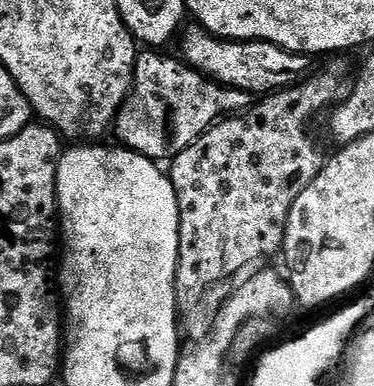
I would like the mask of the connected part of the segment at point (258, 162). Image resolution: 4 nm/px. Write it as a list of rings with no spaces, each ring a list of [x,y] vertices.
[[[315,72],[313,75],[306,78],[306,80],[301,81],[298,85],[292,86],[291,89],[281,89],[279,93],[272,93],[266,96],[263,96],[261,99],[255,100],[253,104],[251,104],[250,108],[246,110],[244,113],[240,113],[237,115],[226,115],[221,119],[214,122],[213,125],[210,126],[210,130],[208,130],[204,135],[200,135],[200,139],[196,139],[196,143],[192,143],[189,145],[187,149],[184,151],[180,151],[180,155],[176,155],[172,158],[168,165],[168,176],[170,182],[174,184],[174,190],[176,191],[176,199],[178,200],[178,206],[180,207],[180,231],[178,234],[180,235],[180,247],[178,248],[178,266],[176,267],[176,279],[174,280],[174,286],[176,287],[176,299],[178,300],[178,315],[179,318],[186,319],[186,317],[194,317],[194,321],[196,324],[202,328],[202,331],[209,330],[210,326],[214,324],[214,316],[221,311],[222,309],[222,300],[224,297],[224,292],[222,293],[222,289],[218,284],[221,281],[226,281],[229,277],[234,277],[237,273],[245,274],[247,270],[246,268],[249,265],[258,265],[261,266],[263,263],[261,261],[266,261],[269,257],[274,257],[283,252],[285,243],[286,243],[286,220],[288,219],[288,215],[290,214],[290,208],[292,207],[292,203],[296,203],[296,199],[300,196],[300,194],[304,191],[304,187],[308,187],[308,183],[312,183],[316,179],[316,175],[322,170],[324,164],[324,156],[322,157],[322,153],[318,150],[318,145],[314,142],[314,137],[310,134],[310,124],[313,123],[314,117],[318,117],[327,112],[339,100],[340,92],[338,93],[338,77],[334,73],[318,73]]]

